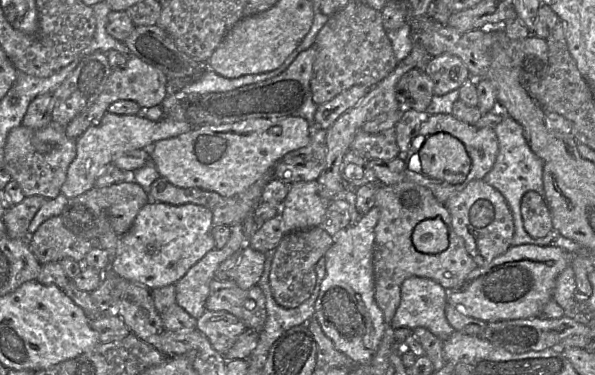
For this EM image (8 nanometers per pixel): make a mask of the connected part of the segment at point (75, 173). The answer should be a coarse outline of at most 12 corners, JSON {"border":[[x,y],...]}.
{"border":[[106,112],[76,139],[61,194],[95,187],[122,153],[193,129],[163,117]]}

